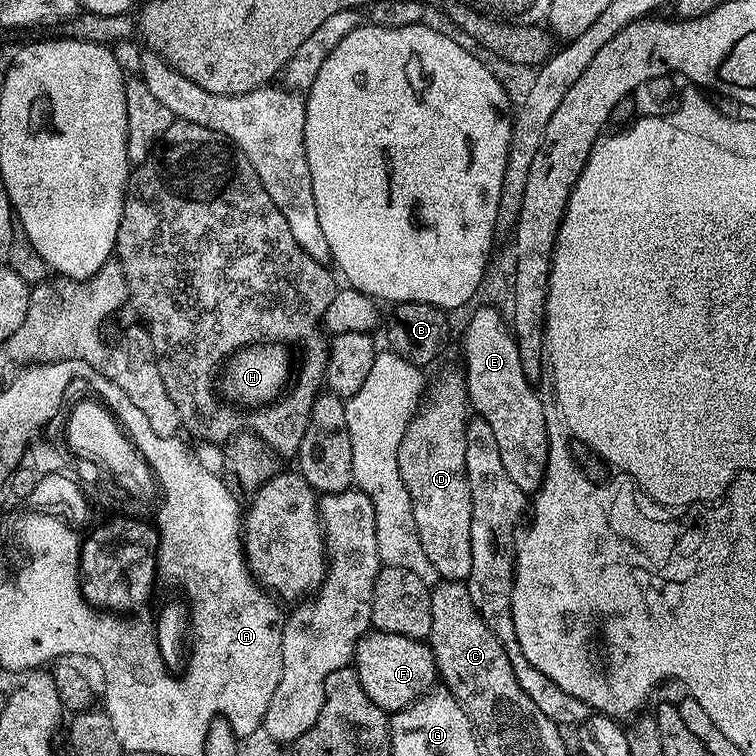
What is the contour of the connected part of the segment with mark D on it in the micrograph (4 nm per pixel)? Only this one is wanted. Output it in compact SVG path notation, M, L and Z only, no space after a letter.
M463 371L444 372L433 388L431 385L426 403L410 422L398 450L400 473L414 510L414 526L418 526L422 550L434 562L441 581L464 582L472 572L472 499L466 474L469 419L468 387L464 384Z

